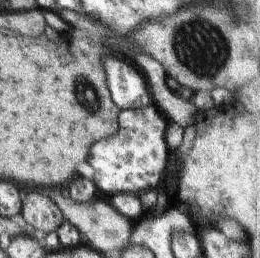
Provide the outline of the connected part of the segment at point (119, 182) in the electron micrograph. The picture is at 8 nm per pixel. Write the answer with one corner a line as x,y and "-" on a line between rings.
149,103
144,107
123,109
118,114
118,129
108,137
96,140
89,146
86,161
93,168
93,182
103,196
131,193
140,196
162,184
171,151
165,143
168,118

